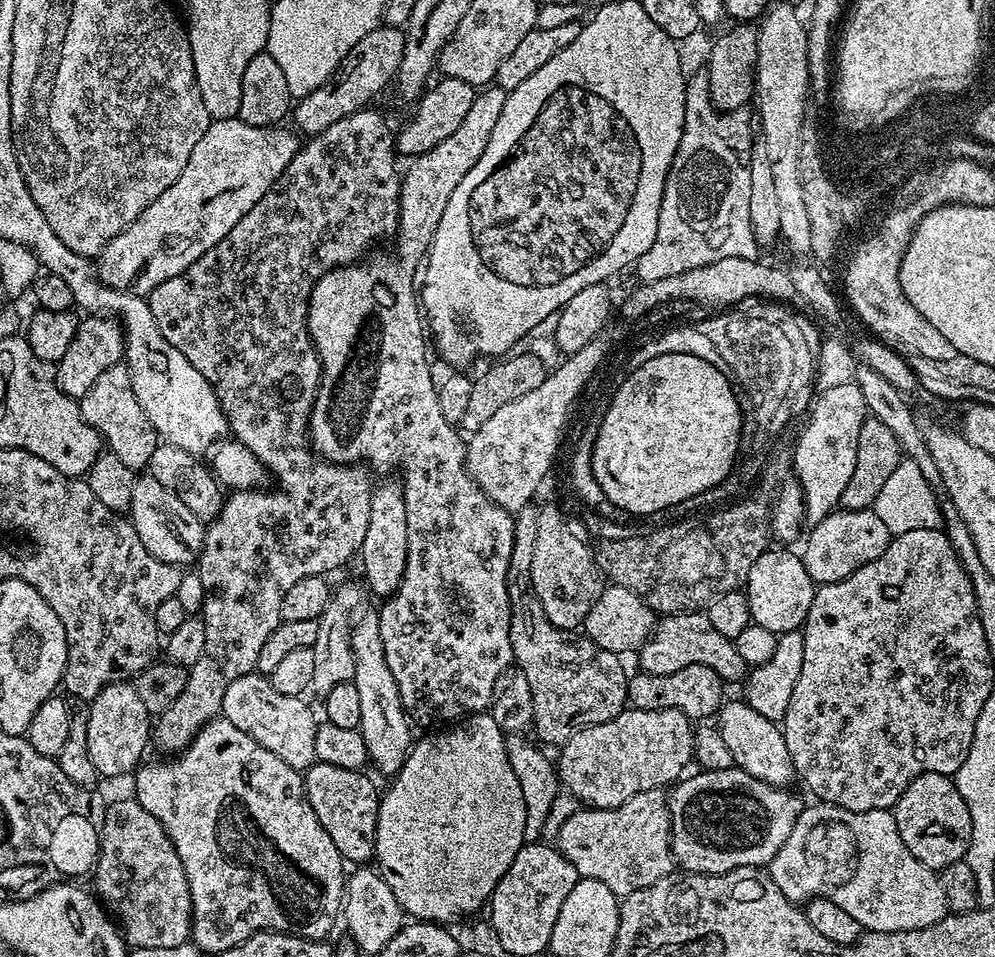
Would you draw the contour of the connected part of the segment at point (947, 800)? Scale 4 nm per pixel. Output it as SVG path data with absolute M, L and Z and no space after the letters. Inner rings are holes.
M924 772L914 778L914 782L906 786L902 798L898 798L894 815L906 850L910 850L922 866L939 870L967 857L972 833L970 810L962 794L958 794L953 777Z

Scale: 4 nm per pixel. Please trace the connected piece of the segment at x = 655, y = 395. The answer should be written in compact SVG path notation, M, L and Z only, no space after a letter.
M662 354L633 367L630 372L620 385L615 385L610 403L599 417L592 472L609 505L617 504L636 516L652 516L683 500L695 501L698 494L726 479L742 452L744 414L740 397L719 363L694 358L694 354Z

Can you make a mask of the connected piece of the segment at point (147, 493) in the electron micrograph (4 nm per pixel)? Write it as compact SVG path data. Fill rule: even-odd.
M147 474L137 475L128 512L138 538L142 538L142 546L146 546L154 558L181 566L195 565L199 561L205 525L194 518L189 508L178 499L178 494L170 494L170 490L166 490L158 478Z

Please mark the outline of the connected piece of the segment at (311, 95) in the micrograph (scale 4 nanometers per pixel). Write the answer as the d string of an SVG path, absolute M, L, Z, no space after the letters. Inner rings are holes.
M381 26L370 30L366 38L358 38L332 77L295 101L290 112L291 119L296 119L295 127L311 138L326 130L326 126L334 126L334 122L342 122L342 118L369 107L372 99L395 81L398 66L402 66L403 50L404 33L396 26Z

